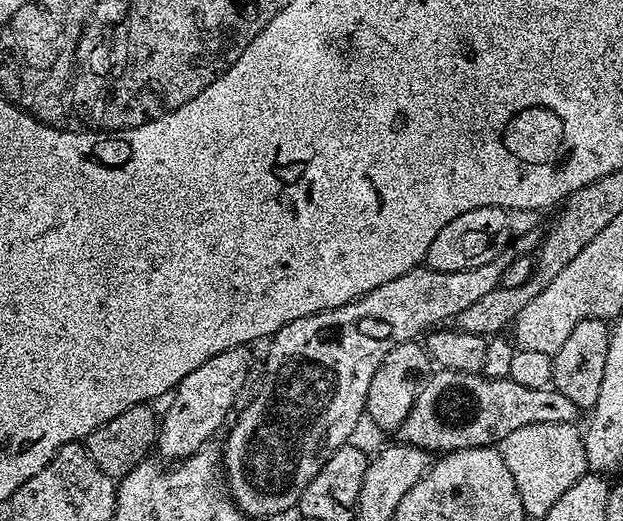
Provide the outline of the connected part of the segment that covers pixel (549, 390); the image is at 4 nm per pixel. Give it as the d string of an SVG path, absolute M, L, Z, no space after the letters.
M439 368L429 376L418 385L413 406L397 429L402 443L421 448L428 454L486 448L504 440L521 426L545 422L569 424L581 412L553 386L530 388L510 378L493 380L479 372L458 372L452 368Z

